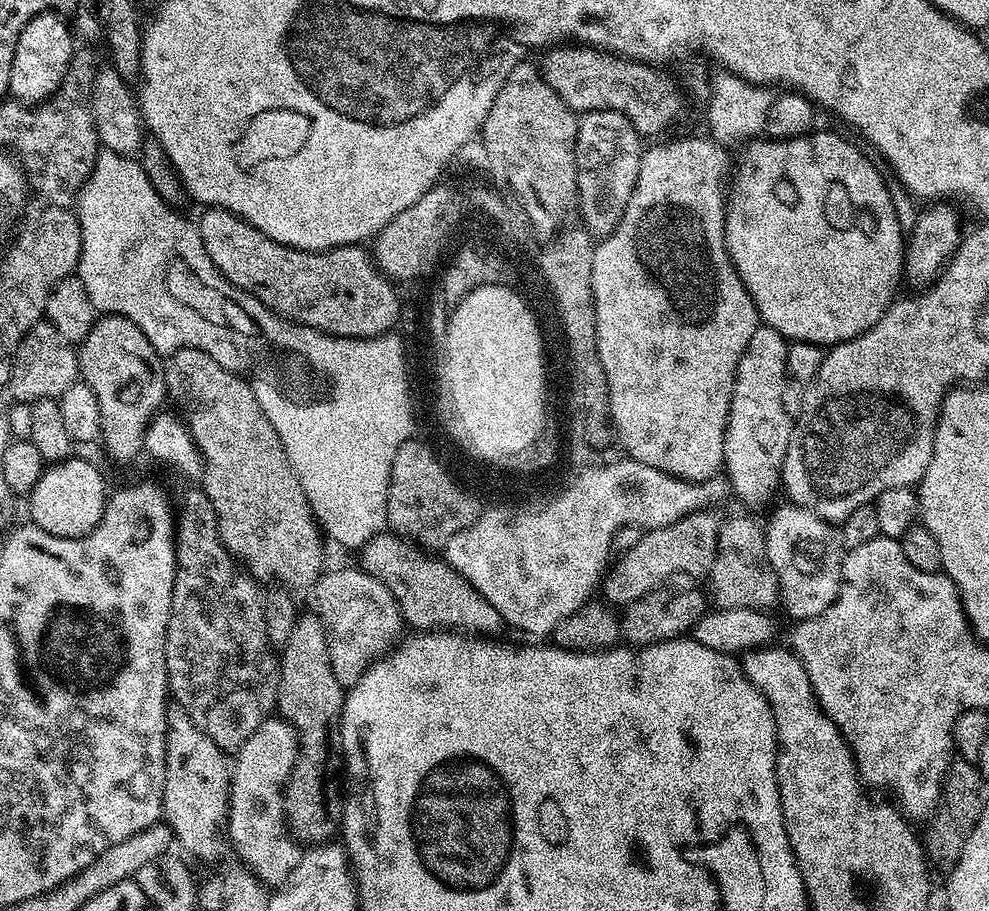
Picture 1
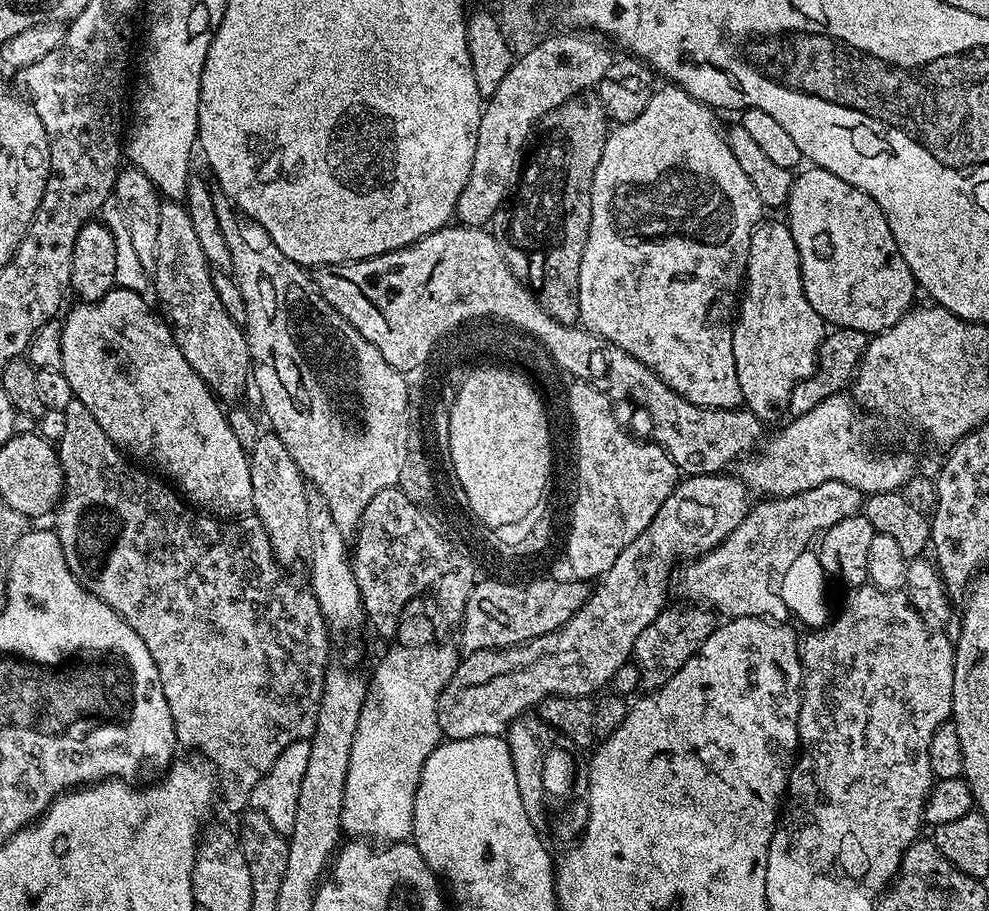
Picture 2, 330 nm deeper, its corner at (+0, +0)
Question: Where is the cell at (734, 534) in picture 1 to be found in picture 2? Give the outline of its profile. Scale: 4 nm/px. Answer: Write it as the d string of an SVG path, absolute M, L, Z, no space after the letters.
M688 606L692 608L672 608L665 607L664 611L638 634L636 651L634 653L634 663L640 668L640 683L645 689L655 690L661 688L706 642L706 638L716 629L718 620L707 607Z

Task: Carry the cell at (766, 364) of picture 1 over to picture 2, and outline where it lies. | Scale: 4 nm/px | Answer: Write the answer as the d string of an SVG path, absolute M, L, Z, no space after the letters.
M783 219L768 220L756 225L750 238L748 271L742 281L742 295L732 326L734 342L734 366L738 366L738 386L742 386L743 407L753 412L762 422L776 420L787 413L790 394L798 382L810 378L816 369L820 343L826 335L824 319L810 306L806 290L802 286L798 246L794 246L794 234L790 234Z

